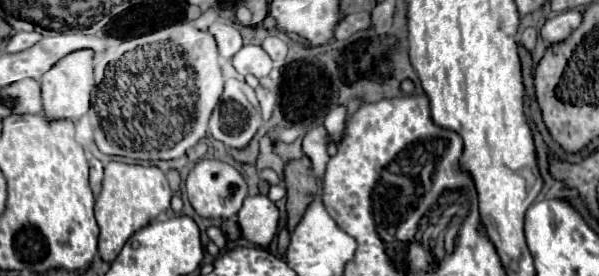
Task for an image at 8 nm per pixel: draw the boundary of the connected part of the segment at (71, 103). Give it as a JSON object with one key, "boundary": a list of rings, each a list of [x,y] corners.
{"boundary":[[[83,48],[83,50],[75,50],[67,56],[63,56],[63,60],[59,60],[59,64],[51,66],[51,70],[47,70],[41,76],[41,94],[43,94],[43,114],[45,118],[67,118],[67,120],[79,120],[83,114],[87,114],[89,110],[89,94],[93,90],[93,52]]]}

